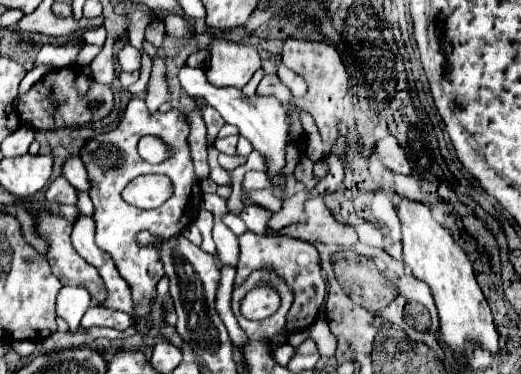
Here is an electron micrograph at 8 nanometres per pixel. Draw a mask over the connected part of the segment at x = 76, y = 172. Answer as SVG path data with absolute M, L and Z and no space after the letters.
M78 156L68 158L62 166L62 176L78 190L88 192L88 176L86 176L86 168L82 166L82 160Z

